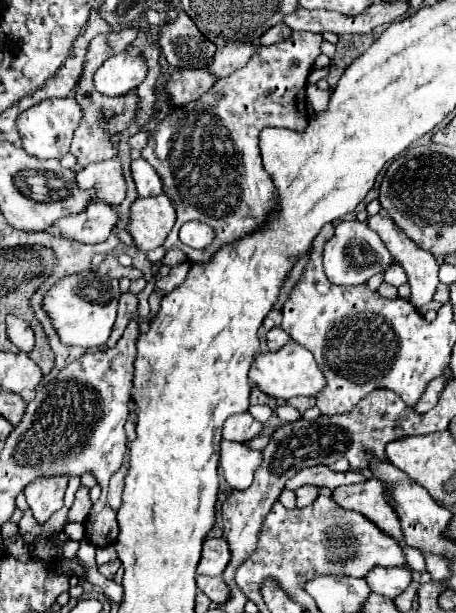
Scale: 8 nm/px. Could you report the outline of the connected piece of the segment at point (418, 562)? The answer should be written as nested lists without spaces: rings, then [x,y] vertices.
[[[402,543],[406,547],[406,557],[408,557],[408,567],[410,569],[418,569],[418,573],[424,573],[426,571],[426,561],[424,561],[424,555],[414,549],[414,547],[408,547],[406,543]]]

